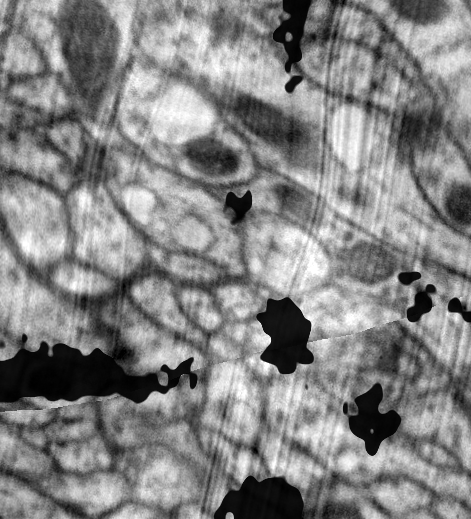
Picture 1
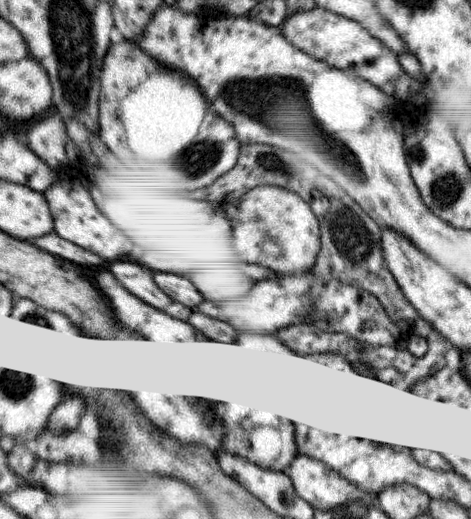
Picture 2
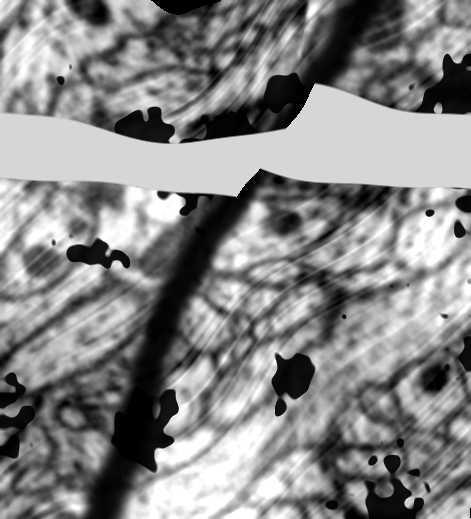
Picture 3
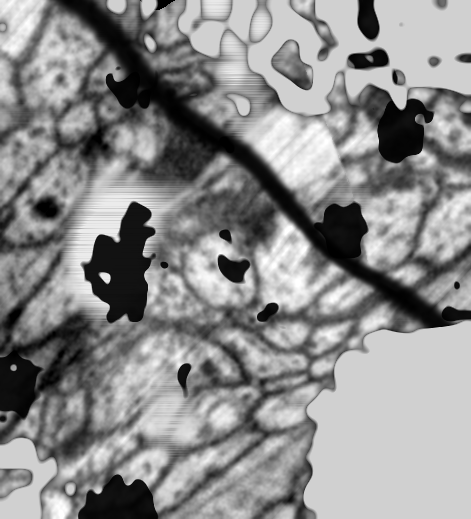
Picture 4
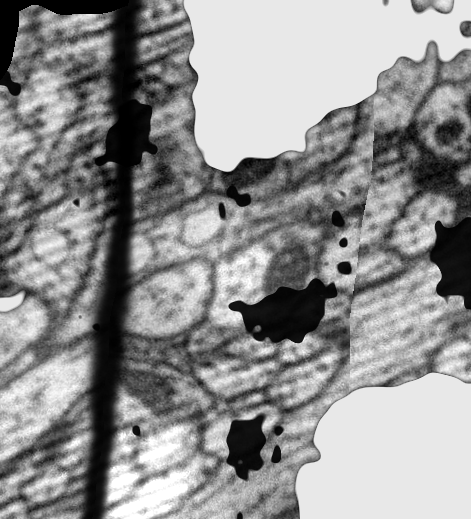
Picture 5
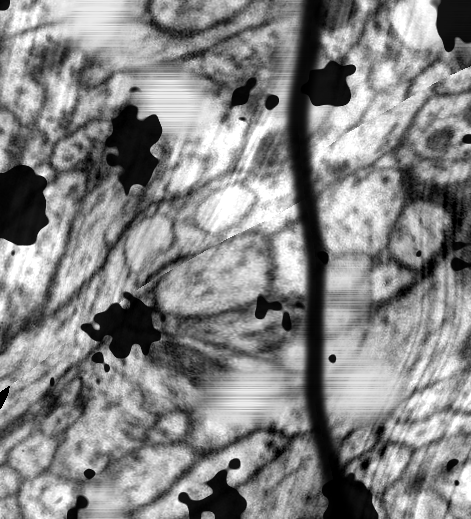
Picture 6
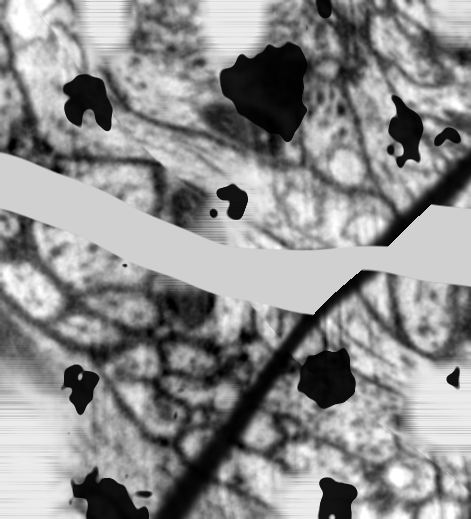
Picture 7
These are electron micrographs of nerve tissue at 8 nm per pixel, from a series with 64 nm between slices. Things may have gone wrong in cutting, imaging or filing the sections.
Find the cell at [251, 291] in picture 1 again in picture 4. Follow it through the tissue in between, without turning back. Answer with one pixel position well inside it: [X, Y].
[286, 335]

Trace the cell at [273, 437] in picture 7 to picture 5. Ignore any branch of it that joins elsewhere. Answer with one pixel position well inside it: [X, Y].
[168, 445]

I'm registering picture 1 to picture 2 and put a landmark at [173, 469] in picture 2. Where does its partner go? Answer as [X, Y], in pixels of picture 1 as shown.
[162, 447]

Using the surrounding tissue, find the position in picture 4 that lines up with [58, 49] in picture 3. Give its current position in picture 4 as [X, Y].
[72, 73]

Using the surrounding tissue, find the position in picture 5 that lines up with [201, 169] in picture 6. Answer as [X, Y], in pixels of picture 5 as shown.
[177, 186]

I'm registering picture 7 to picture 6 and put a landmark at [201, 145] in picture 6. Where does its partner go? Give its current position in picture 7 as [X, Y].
[334, 136]

